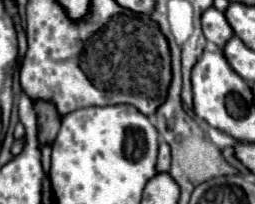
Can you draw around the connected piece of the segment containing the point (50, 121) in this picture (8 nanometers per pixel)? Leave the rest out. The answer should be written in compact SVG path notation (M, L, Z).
M35 102L35 112L37 112L37 140L39 140L39 148L53 144L57 132L59 132L59 124L61 124L61 116L55 112L53 104L47 102Z

